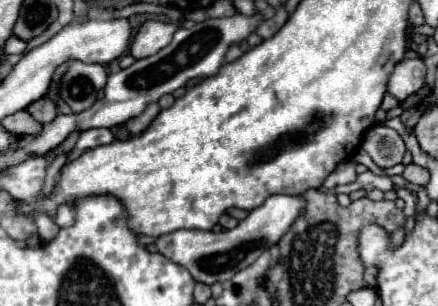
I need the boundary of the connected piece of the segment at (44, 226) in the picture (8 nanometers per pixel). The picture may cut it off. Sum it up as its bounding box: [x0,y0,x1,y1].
[35,215,59,241]

